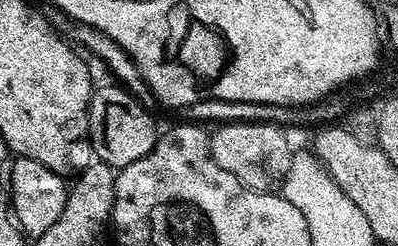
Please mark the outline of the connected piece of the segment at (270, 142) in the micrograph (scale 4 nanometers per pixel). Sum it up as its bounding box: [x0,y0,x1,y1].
[210,121,293,192]

